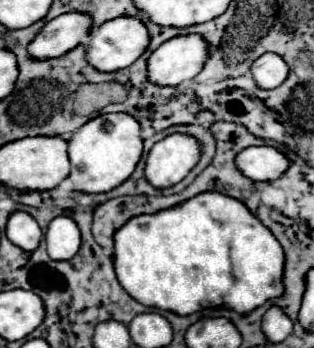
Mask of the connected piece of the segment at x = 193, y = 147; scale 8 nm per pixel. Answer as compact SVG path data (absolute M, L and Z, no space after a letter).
M172 133L158 141L146 159L146 179L158 187L166 189L182 181L192 167L200 161L202 145L194 135Z

